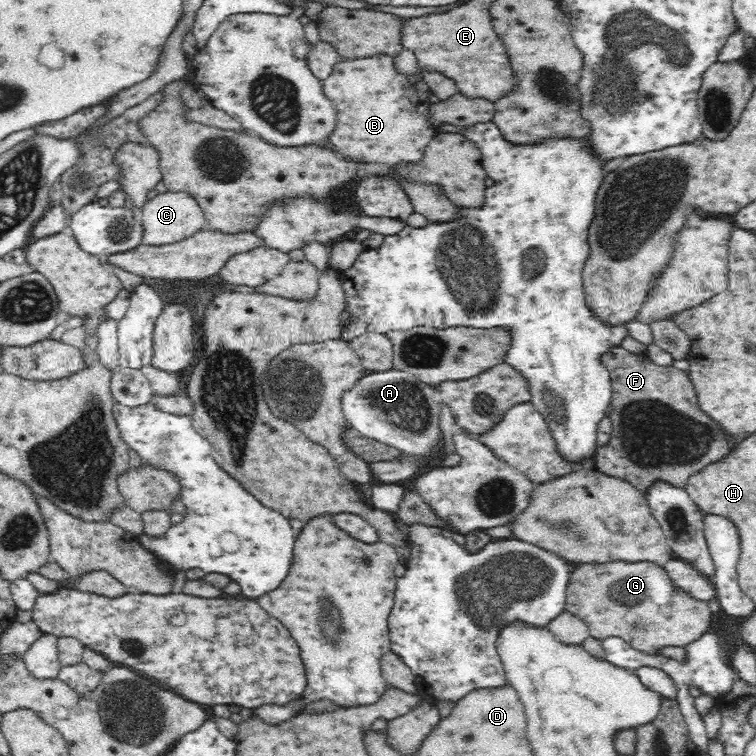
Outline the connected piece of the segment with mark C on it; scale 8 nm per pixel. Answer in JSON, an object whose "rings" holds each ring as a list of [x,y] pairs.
{"rings":[[[167,191],[159,193],[140,206],[144,225],[144,245],[172,244],[195,232],[207,229],[209,224],[204,209],[192,193],[186,191]]]}

